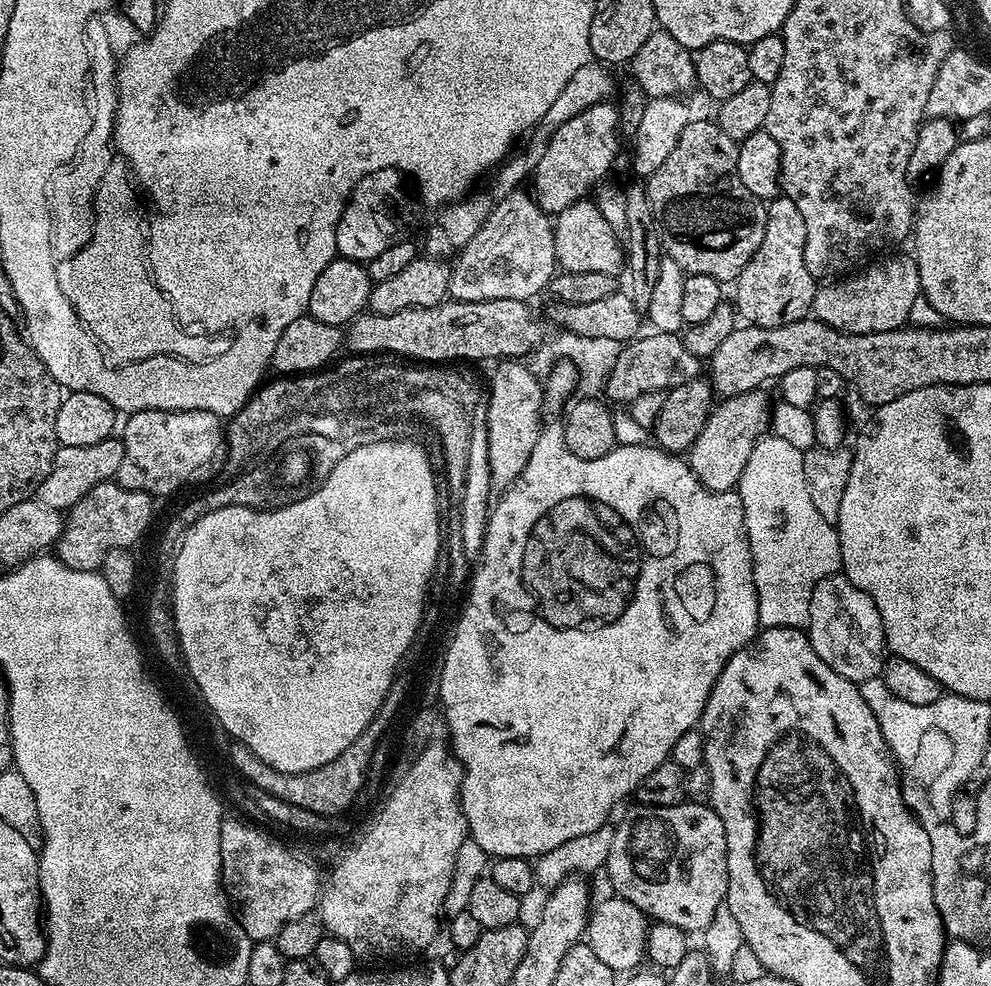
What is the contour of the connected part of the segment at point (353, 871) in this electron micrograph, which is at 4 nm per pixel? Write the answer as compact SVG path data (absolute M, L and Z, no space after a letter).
M432 747L421 756L420 763L416 764L416 768L409 772L407 780L400 782L401 787L396 795L392 797L391 803L384 811L384 817L381 817L379 824L373 828L371 836L364 845L355 845L349 847L343 853L344 863L341 864L338 872L329 871L326 876L326 883L323 885L318 901L318 919L324 925L324 931L327 935L336 936L342 942L346 942L346 946L350 946L350 950L358 958L364 956L404 956L407 952L420 952L432 939L436 936L436 931L440 928L440 916L444 912L444 903L446 902L446 894L450 890L450 882L454 874L454 858L458 854L458 846L462 846L462 842L469 839L468 823L464 817L464 809L460 807L460 783L463 778L463 768L460 760L453 754L451 747L443 749L440 747Z

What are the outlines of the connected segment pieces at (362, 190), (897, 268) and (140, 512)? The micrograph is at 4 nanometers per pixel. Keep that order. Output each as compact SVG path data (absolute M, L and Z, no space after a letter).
M396 168L374 170L374 174L366 174L342 210L342 218L336 227L337 253L345 260L367 262L378 258L378 254L383 254L389 246L409 239L411 232L408 231L416 224L417 204L414 196L412 201L411 195L409 181Z
M908 254L908 256L888 256L885 255L883 258L885 260L880 260L877 264L872 264L869 268L861 267L857 274L848 274L843 278L833 279L831 282L824 282L819 285L816 289L816 297L812 299L811 311L814 313L815 319L821 320L822 323L828 324L831 328L837 328L839 332L853 332L855 335L866 335L866 334L874 334L878 331L893 331L894 329L907 325L909 323L908 315L910 314L910 306L914 306L914 302L916 300L921 299L922 293L920 290L920 279L918 278L918 266L916 265L915 255Z
M115 481L99 483L74 505L65 517L64 532L57 540L57 559L71 569L97 571L112 549L133 547L147 530L152 518L151 495L128 491Z

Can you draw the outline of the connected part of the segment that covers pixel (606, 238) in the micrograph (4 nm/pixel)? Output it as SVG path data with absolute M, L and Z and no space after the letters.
M585 198L557 213L554 223L557 265L565 272L600 272L614 277L626 266L626 252L621 239L615 236L595 201Z

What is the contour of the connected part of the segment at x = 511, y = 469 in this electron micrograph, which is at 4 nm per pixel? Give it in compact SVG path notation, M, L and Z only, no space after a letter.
M516 358L497 363L496 373L492 376L492 389L489 387L486 392L490 478L496 490L509 488L515 482L518 474L526 470L526 462L530 462L534 446L540 444L544 390L541 381L536 381L535 374L524 364L527 363Z

